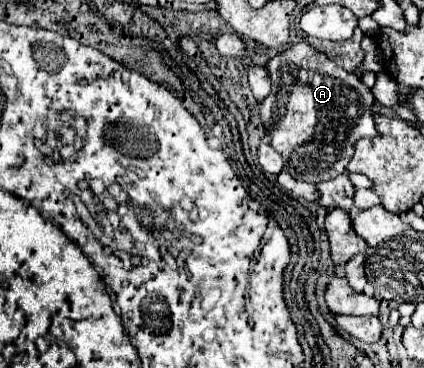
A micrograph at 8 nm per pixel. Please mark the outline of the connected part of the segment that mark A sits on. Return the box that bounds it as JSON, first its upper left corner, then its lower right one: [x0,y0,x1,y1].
[261,42,377,184]

